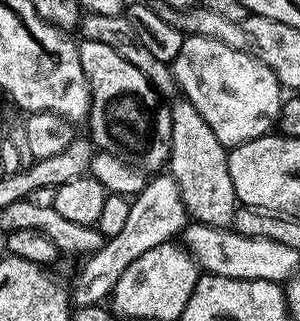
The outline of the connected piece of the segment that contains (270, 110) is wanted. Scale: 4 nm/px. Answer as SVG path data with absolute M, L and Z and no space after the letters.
M185 36L182 51L170 63L177 90L210 123L226 147L269 136L280 119L282 86L266 63L213 37Z

